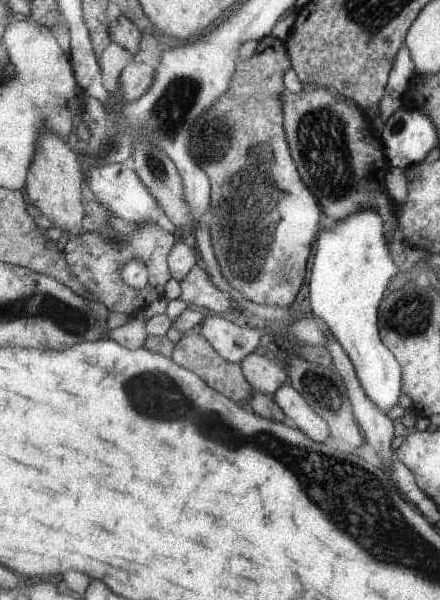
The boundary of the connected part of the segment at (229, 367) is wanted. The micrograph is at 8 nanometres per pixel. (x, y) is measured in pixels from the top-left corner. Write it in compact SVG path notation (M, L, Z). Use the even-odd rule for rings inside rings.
M183 334L182 339L175 343L175 348L171 358L183 368L189 369L199 375L212 389L225 395L227 398L234 400L244 409L250 409L249 401L251 400L253 387L244 377L241 365L238 362L229 362L224 359L212 344L202 334Z

